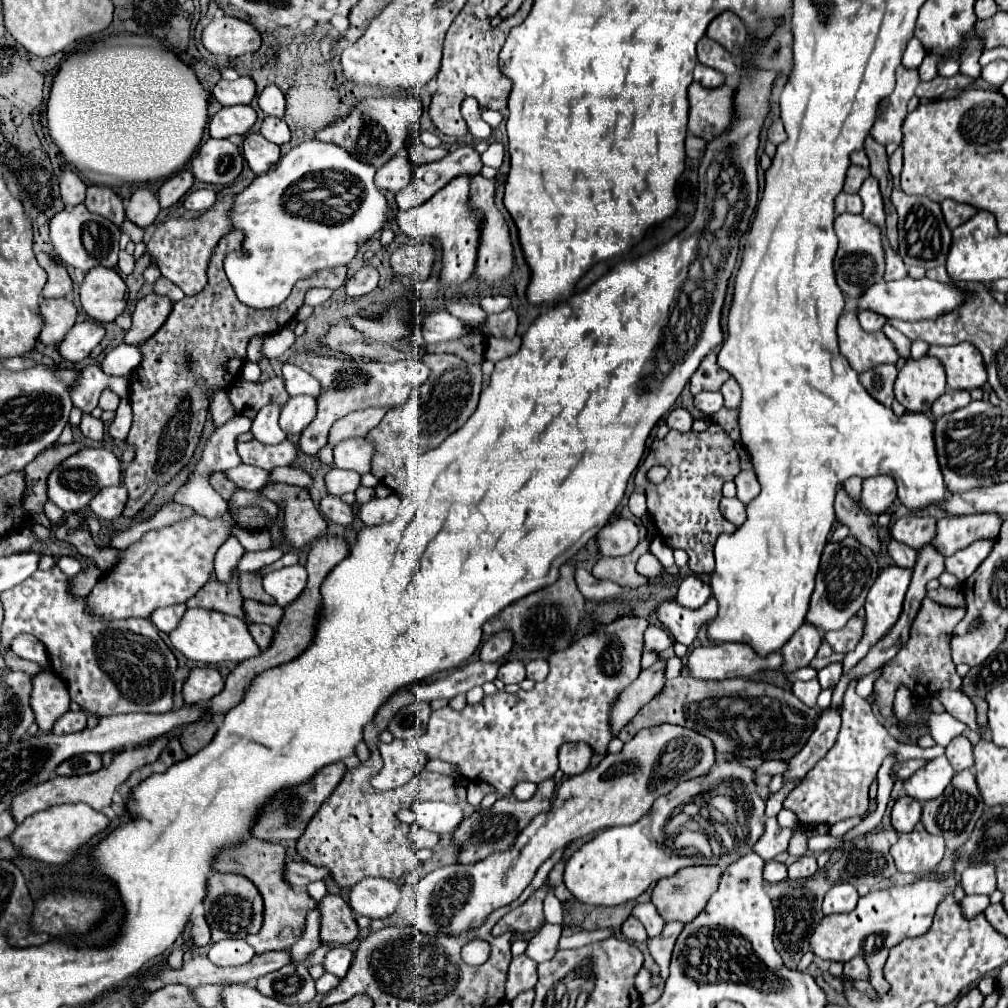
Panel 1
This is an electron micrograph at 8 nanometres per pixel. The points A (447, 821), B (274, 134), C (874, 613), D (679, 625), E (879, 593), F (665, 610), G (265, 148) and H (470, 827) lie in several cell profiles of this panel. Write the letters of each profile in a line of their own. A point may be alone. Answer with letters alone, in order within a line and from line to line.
A
B
C E
D F
G
H

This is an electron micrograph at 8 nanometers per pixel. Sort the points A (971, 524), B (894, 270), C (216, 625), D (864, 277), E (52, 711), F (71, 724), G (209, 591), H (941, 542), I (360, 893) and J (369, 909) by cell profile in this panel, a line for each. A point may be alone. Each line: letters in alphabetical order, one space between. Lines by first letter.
A H
B
C
D
E
F
G
I J

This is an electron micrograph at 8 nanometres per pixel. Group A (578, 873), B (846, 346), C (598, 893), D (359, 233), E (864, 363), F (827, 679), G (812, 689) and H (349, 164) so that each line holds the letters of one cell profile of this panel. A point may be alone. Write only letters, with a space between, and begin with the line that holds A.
A C
B E
D H
F
G

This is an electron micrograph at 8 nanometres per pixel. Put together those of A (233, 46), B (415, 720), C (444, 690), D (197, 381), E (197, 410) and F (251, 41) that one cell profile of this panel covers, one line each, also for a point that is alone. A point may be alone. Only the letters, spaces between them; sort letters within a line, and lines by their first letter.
A F
B
C
D E

